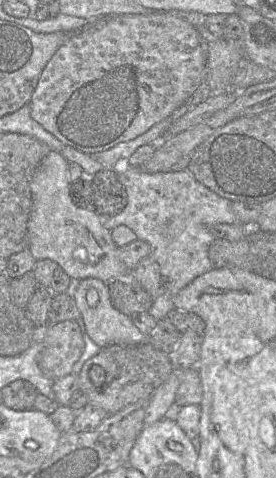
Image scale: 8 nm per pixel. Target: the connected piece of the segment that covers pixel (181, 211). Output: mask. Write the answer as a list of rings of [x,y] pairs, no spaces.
[[[124,166],[113,169],[121,179],[126,194],[126,206],[114,216],[99,216],[103,226],[112,231],[124,225],[131,229],[136,239],[146,241],[151,246],[151,255],[156,262],[164,286],[164,293],[153,300],[148,313],[157,321],[166,317],[174,309],[173,297],[196,277],[212,269],[208,258],[208,248],[221,238],[214,238],[209,228],[217,224],[240,224],[235,216],[232,201],[223,198],[200,183],[189,171],[180,170],[163,173],[149,173],[141,167]]]

